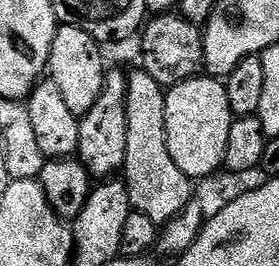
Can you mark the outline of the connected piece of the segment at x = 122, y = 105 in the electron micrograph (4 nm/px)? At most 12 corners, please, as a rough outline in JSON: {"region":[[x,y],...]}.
{"region":[[110,67],[80,117],[76,155],[90,177],[127,158],[128,75]]}

